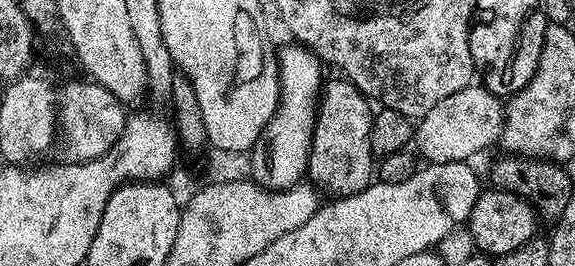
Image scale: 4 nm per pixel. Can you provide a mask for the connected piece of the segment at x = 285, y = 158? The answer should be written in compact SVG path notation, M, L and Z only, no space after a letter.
M300 44L285 46L275 59L279 79L277 110L263 128L259 140L253 145L249 158L252 181L262 190L290 190L306 177L313 129L317 123L317 108L323 93L323 63L311 50Z

